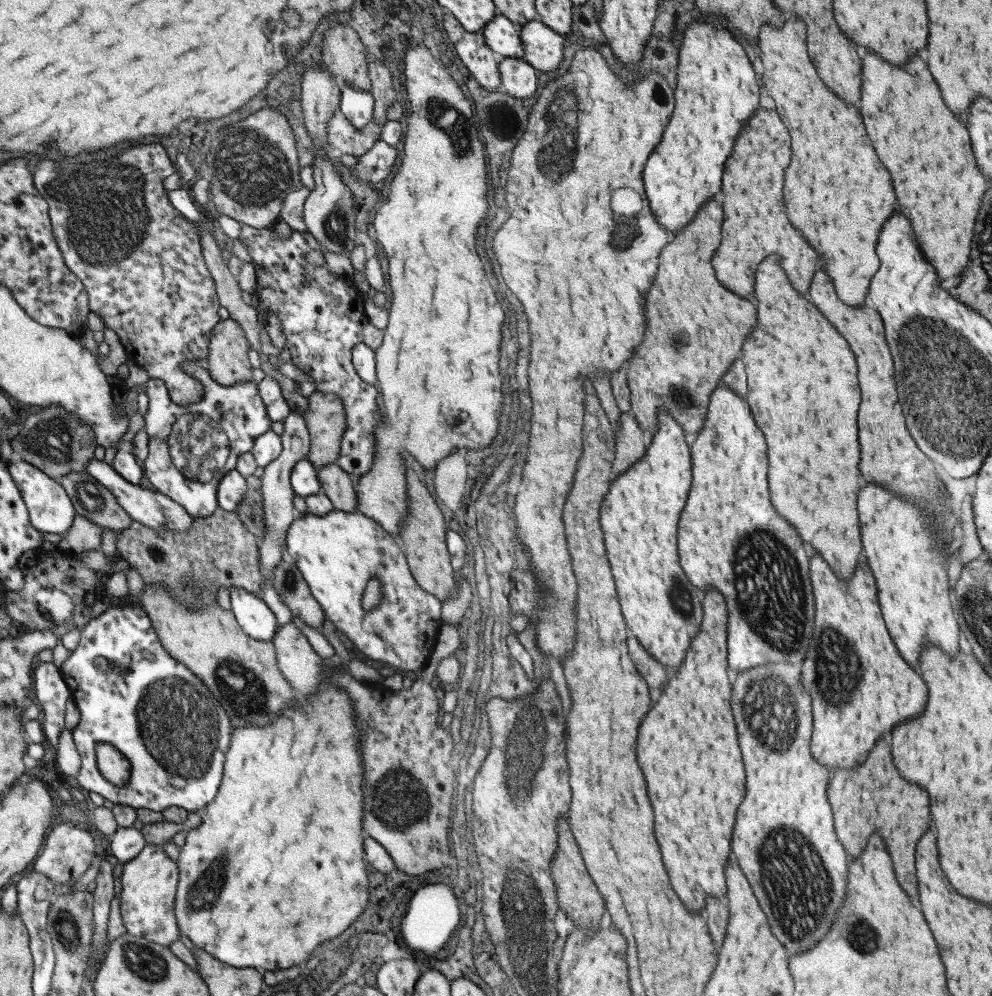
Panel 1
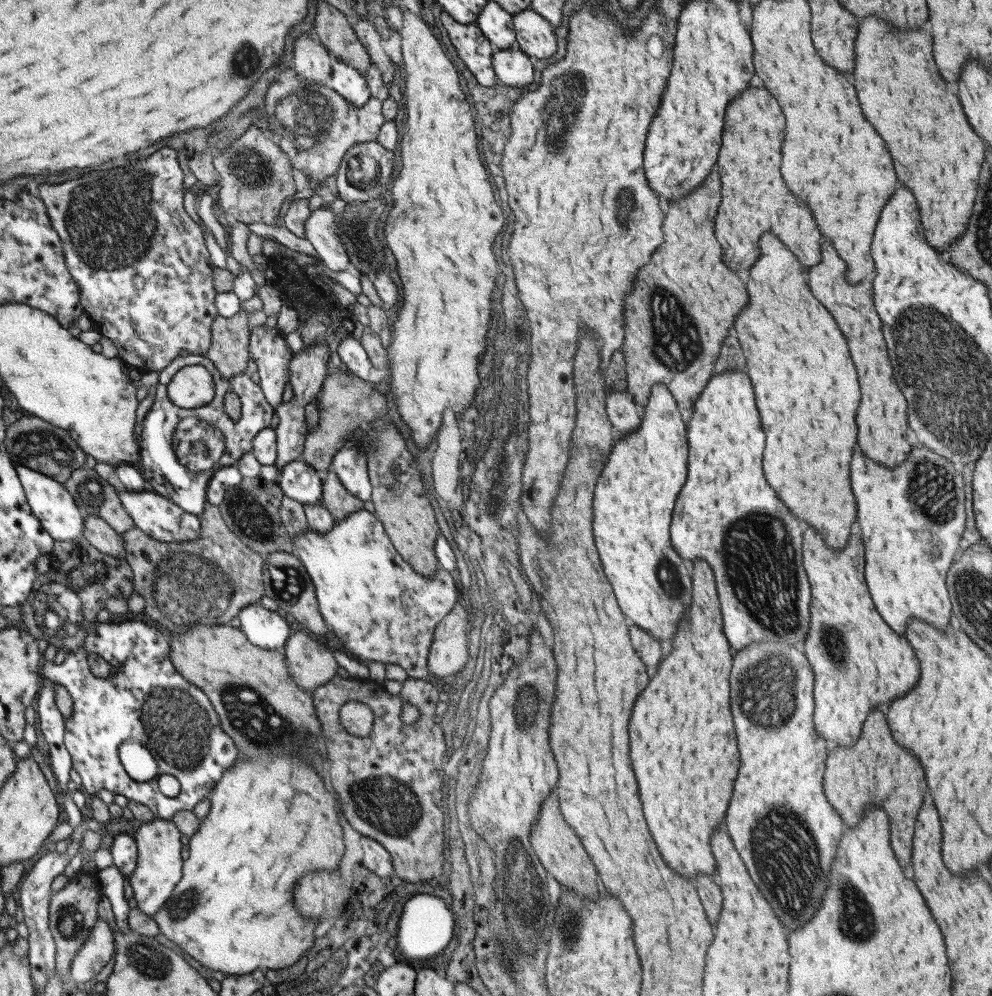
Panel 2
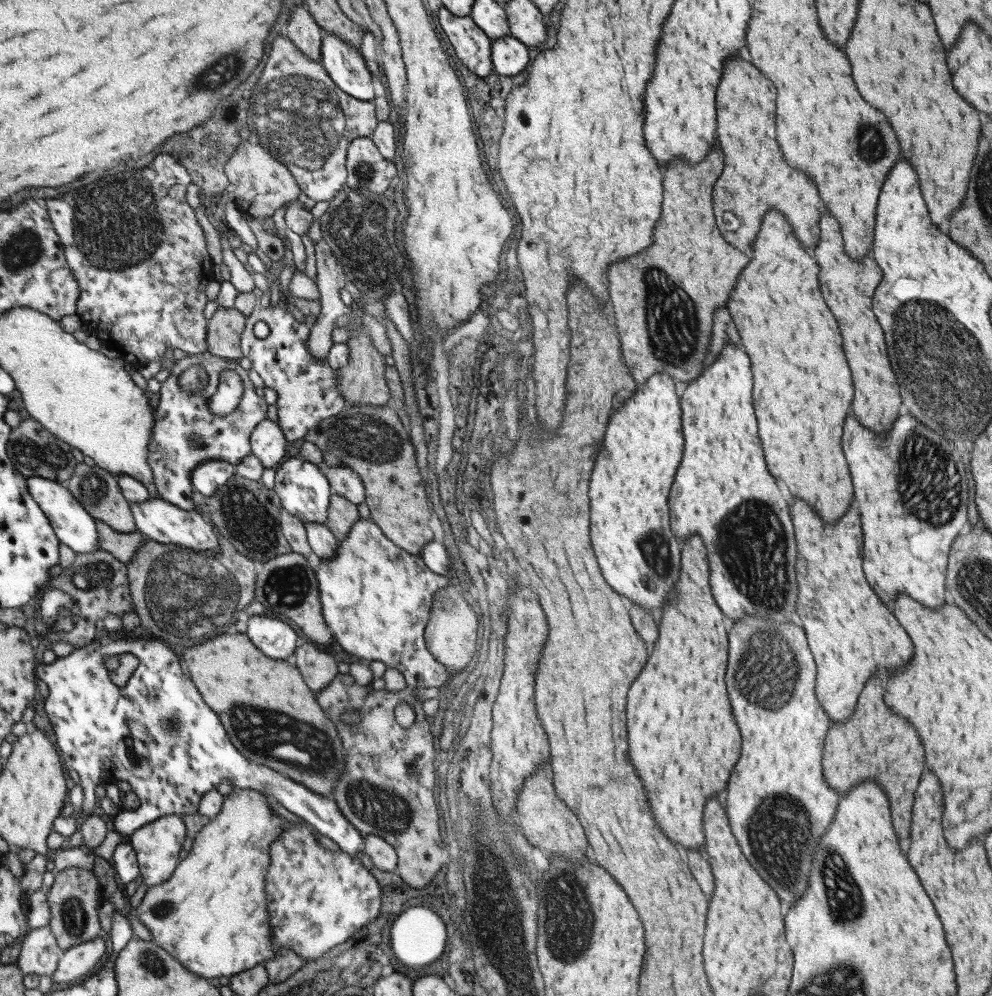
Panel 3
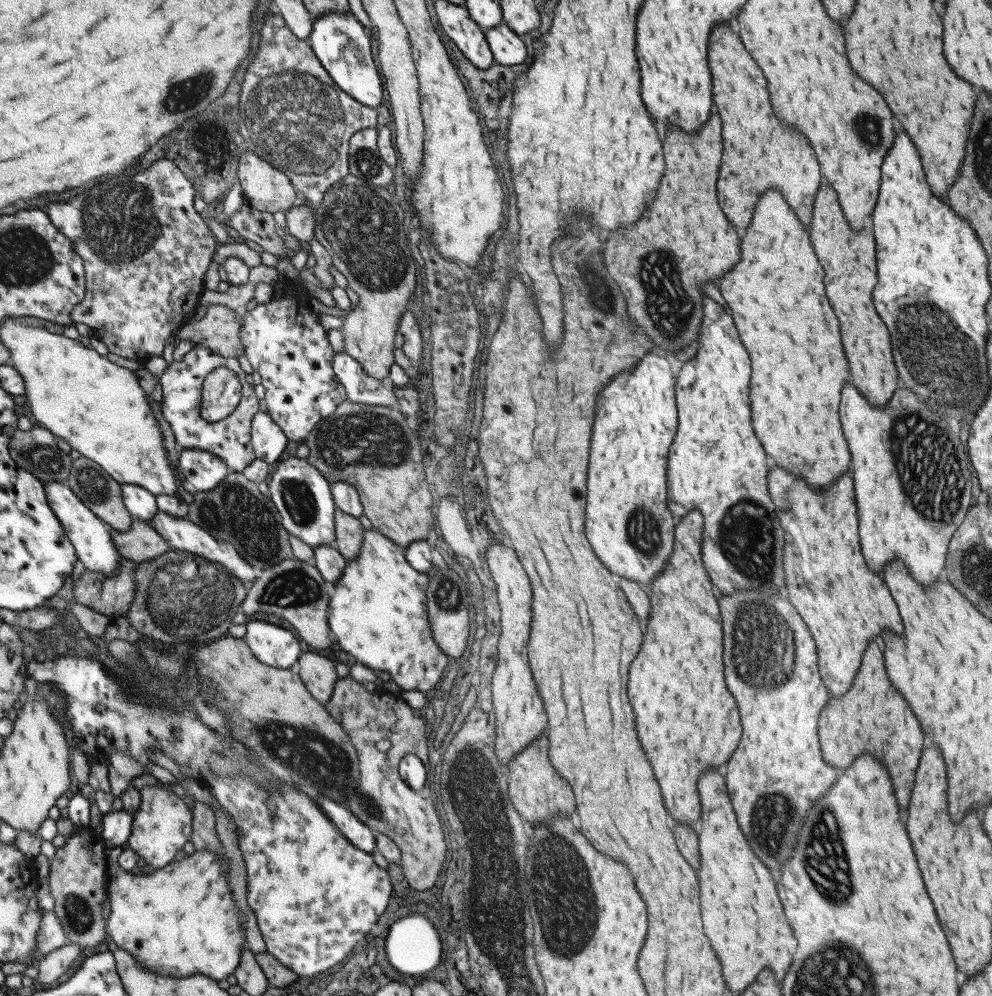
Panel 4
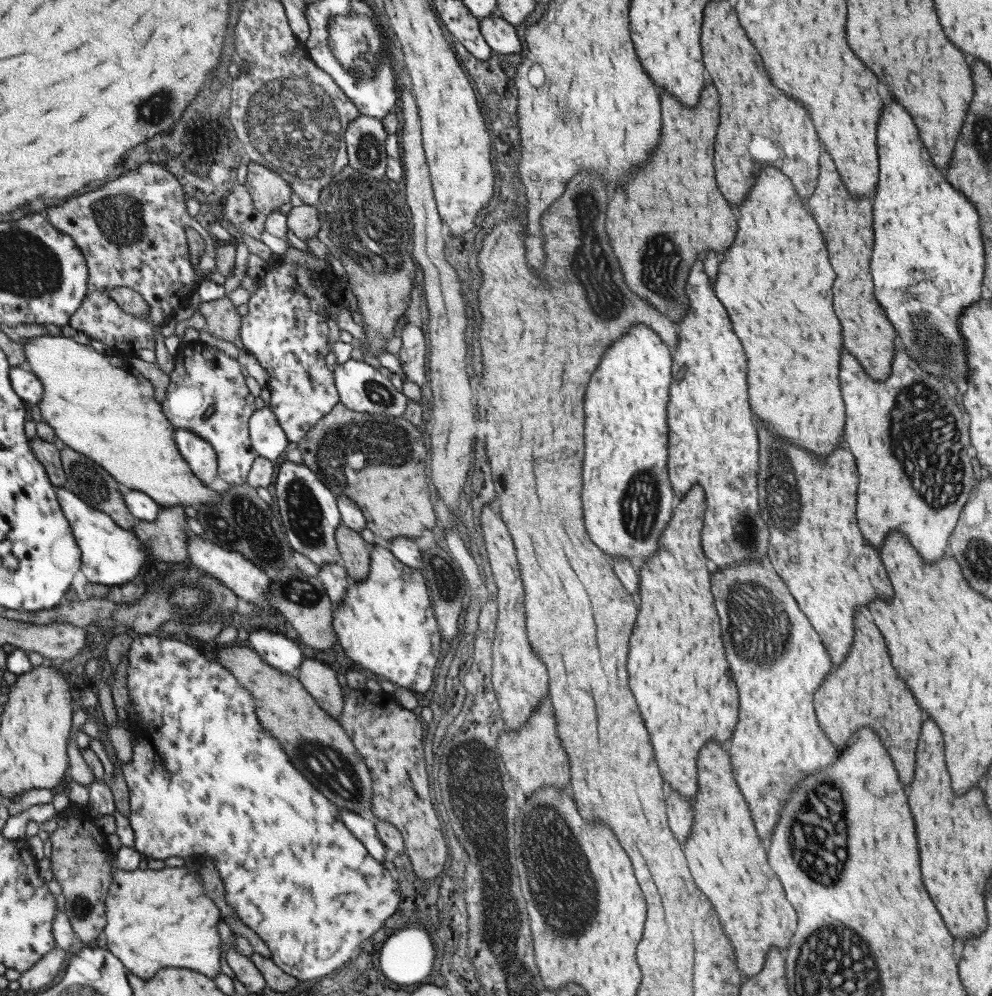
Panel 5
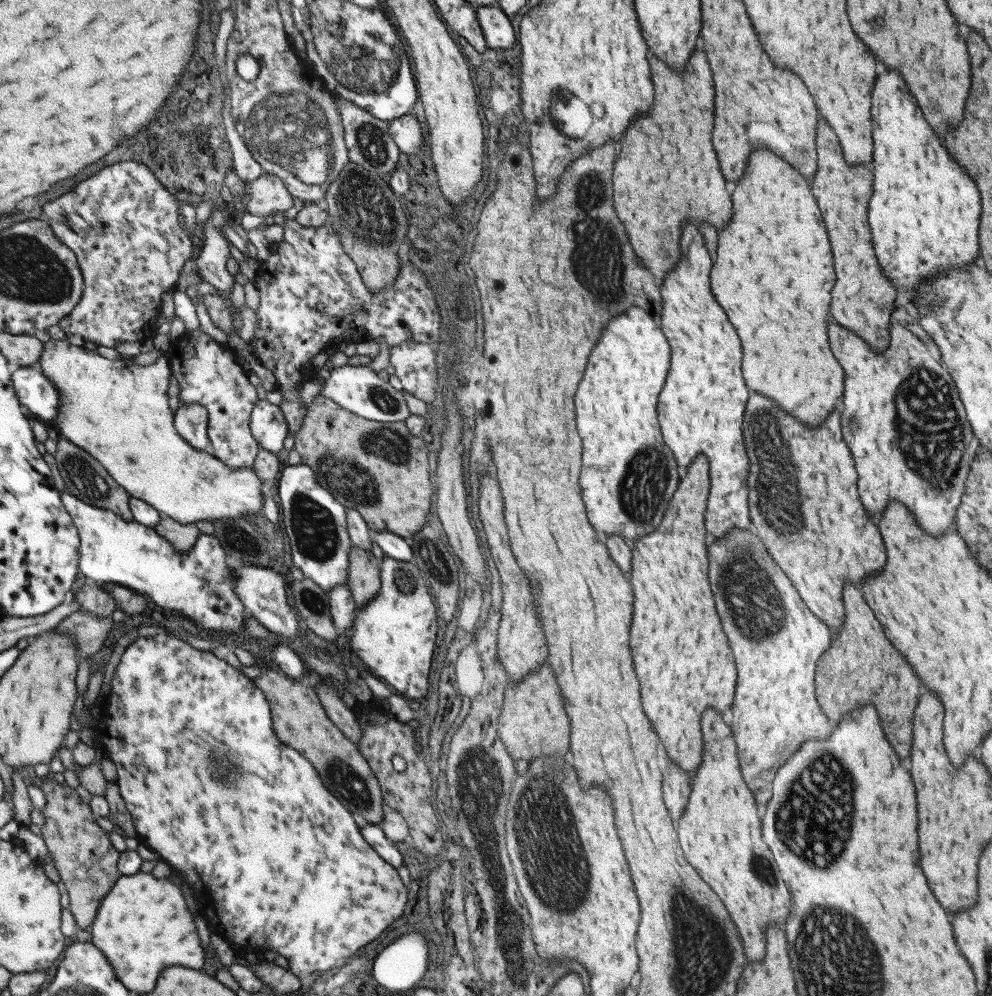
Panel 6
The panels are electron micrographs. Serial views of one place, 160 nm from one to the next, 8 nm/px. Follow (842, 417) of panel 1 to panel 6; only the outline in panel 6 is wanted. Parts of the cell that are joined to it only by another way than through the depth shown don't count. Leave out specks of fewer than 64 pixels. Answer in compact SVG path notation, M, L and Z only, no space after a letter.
M766 148L755 150L749 156L731 202L733 216L719 232L717 258L709 278L713 298L725 310L741 340L741 372L745 386L771 398L781 410L805 426L817 426L843 394L843 372L827 346L827 308L835 276L821 214L817 212L817 204L809 194L805 178L783 160L777 160L777 156Z

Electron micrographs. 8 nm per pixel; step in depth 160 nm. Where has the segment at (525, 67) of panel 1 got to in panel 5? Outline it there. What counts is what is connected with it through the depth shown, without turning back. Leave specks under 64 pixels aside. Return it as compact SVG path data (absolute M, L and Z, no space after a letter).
M498 13L478 21L481 37L489 46L492 54L515 54L521 50L515 28L505 22Z

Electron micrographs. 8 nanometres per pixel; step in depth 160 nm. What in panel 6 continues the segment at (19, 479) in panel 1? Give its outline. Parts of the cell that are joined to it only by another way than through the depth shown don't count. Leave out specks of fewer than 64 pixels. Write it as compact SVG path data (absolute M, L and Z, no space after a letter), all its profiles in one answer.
M65 491L60 493L61 505L71 518L73 527L78 534L78 570L87 581L95 584L112 583L129 588L133 592L143 593L157 606L164 609L176 610L187 617L195 628L204 629L204 634L213 630L237 632L244 626L249 617L241 601L235 596L235 577L233 566L228 564L228 556L223 556L223 550L217 544L217 538L200 533L193 546L185 552L175 552L173 547L161 538L152 528L142 526L134 521L122 520L117 514L94 508L92 505L81 503L77 497Z

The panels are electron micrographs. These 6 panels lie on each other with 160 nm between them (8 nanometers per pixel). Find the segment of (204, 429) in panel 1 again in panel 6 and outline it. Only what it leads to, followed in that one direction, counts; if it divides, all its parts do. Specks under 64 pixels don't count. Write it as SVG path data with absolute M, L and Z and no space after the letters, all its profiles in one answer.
M199 327L169 342L164 356L170 375L179 385L178 400L194 402L206 410L209 454L229 469L251 468L259 446L251 436L248 422L258 399L255 387L247 381L246 368L224 345L210 339Z

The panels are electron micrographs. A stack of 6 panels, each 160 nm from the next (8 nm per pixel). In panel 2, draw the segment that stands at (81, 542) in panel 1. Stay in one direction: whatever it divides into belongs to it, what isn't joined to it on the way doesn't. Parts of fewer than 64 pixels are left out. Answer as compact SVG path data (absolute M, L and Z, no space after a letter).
M90 515L83 520L82 535L99 552L114 556L123 556L122 538L101 518Z

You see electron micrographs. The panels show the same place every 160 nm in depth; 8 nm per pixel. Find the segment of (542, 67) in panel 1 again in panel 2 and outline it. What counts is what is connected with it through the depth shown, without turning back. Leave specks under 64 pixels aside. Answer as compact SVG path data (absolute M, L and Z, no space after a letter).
M529 8L512 15L511 26L515 34L515 47L531 59L549 58L555 52L553 27Z

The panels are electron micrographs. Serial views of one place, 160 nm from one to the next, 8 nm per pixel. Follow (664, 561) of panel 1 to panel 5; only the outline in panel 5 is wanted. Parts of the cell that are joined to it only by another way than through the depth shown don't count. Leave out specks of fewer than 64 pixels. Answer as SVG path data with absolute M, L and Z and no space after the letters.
M634 324L602 355L583 396L585 456L581 502L585 530L591 542L609 558L626 558L635 566L657 550L661 530L671 518L673 492L667 480L666 408L671 380L671 352L644 324Z

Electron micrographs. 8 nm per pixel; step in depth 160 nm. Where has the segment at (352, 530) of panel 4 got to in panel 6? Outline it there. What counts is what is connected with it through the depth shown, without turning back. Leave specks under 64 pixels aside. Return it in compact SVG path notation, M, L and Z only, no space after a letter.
M351 544L348 552L346 586L358 611L368 600L377 594L380 587L380 560L371 552Z

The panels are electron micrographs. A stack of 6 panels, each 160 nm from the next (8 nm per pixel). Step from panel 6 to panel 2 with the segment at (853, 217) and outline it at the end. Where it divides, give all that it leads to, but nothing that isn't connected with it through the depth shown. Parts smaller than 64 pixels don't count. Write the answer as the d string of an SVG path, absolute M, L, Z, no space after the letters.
M829 242L821 244L821 262L815 264L809 270L809 290L813 298L817 298L827 312L833 316L837 322L839 330L843 332L851 360L857 368L857 380L861 388L861 402L857 408L855 416L855 426L857 426L857 446L867 456L869 460L885 466L885 468L895 468L901 464L911 451L911 444L905 432L907 432L906 400L901 396L901 391L893 378L885 342L881 338L881 326L879 318L873 310L872 286L869 282L861 280L861 284L847 286L843 282L845 274L845 264L843 260L835 254Z

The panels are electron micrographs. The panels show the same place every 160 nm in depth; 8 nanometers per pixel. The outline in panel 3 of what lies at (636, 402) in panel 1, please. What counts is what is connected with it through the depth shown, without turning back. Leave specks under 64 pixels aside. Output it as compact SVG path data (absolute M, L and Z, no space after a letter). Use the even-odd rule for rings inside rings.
M713 142L713 148L705 160L697 166L687 166L685 162L673 162L663 172L663 192L661 216L657 228L653 228L653 246L645 252L637 252L633 260L623 260L607 268L606 282L611 308L611 318L617 327L623 363L635 384L641 386L652 374L662 372L679 382L691 382L704 369L703 359L707 353L713 310L723 306L735 286L741 268L747 264L747 256L737 252L719 236L711 214L711 186L721 172L721 150ZM691 306L695 316L695 330L691 328Z

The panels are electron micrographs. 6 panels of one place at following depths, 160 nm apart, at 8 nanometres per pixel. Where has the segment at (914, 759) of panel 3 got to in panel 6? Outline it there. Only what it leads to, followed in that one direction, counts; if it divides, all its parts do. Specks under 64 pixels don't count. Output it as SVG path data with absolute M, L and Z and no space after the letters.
M845 584L843 588L843 608L845 624L833 633L830 645L815 668L814 688L819 708L829 720L839 722L845 712L870 704L877 710L887 742L899 758L905 758L911 746L911 720L919 694L919 682L901 654L883 636L879 622L863 602L859 590L851 584Z

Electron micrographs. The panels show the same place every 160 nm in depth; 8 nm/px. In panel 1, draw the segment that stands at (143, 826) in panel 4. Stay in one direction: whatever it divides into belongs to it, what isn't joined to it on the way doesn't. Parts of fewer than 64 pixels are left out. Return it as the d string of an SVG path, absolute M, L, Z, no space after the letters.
M145 844L137 856L122 864L122 871L116 884L120 888L118 912L126 934L141 937L167 948L171 942L179 940L174 917L177 879L176 862L165 856L161 844Z

